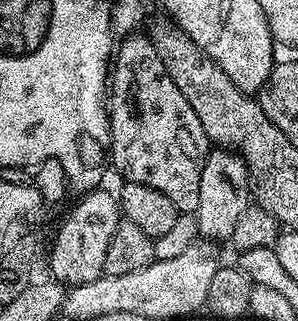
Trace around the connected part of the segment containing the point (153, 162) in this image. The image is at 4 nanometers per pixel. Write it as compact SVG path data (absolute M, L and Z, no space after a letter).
M139 34L124 36L118 41L109 80L109 119L111 121L110 167L112 164L124 176L122 179L128 184L153 186L153 190L161 190L161 194L165 194L165 198L169 198L169 202L173 202L173 206L177 206L177 210L181 214L194 214L197 210L197 202L201 202L201 170L205 166L205 158L209 151L209 141L205 134L205 126L201 126L201 118L197 118L197 114L193 114L193 106L189 106L189 102L185 102L185 94L181 94L181 90L177 90L177 86L169 76L168 71L165 70L165 65L161 62L161 58L158 57L157 50L151 40L147 38L142 40Z

